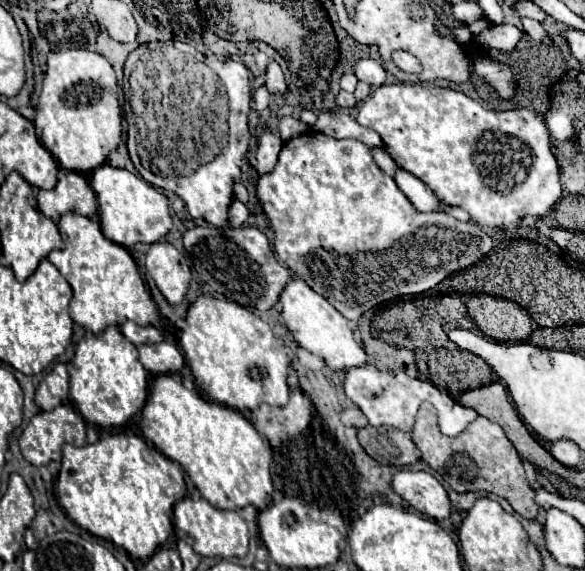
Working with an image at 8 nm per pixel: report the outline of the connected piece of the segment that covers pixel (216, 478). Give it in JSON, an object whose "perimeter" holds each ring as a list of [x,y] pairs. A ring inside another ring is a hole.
{"perimeter":[[[177,374],[155,377],[143,407],[143,437],[169,459],[177,461],[201,495],[217,509],[255,505],[259,511],[271,505],[273,451],[255,427],[235,409],[209,403],[197,391],[183,387]]]}

